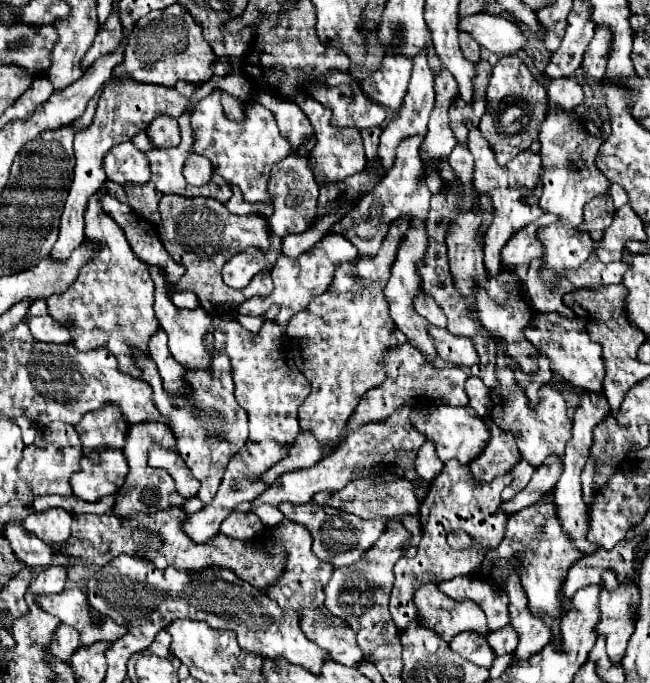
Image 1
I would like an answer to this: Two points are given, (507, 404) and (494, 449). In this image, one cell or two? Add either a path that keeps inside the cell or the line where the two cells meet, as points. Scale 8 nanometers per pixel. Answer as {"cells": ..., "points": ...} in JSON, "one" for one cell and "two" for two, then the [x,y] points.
{"cells":"two","points":[[490,415],[495,424],[499,425],[499,428],[510,430],[513,433],[522,459]]}

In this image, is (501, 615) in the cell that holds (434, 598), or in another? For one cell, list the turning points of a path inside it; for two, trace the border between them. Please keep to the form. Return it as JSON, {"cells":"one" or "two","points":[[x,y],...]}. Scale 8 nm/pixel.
{"cells":"two","points":[[437,584],[453,600],[472,600],[475,602],[485,613],[489,628]]}

